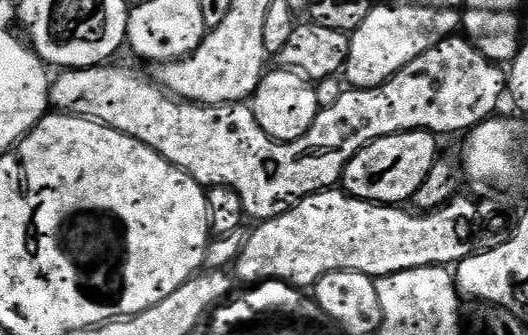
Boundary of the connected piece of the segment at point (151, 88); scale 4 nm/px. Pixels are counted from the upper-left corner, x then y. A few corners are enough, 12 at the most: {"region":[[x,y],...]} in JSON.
{"region":[[451,36],[302,138],[247,103],[193,104],[128,68],[51,81],[253,221],[341,183],[370,142],[471,131],[507,73]]}

